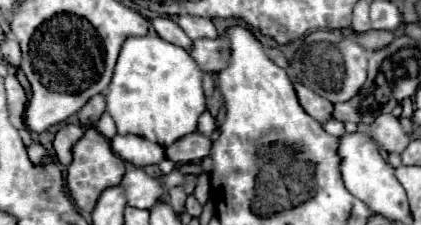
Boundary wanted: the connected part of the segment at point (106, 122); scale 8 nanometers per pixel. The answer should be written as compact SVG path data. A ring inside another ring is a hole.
M104 112L104 114L102 114L102 118L98 120L96 128L98 128L98 130L100 130L108 140L116 136L116 126L114 126L114 120L110 118L110 114L108 114L108 112Z

